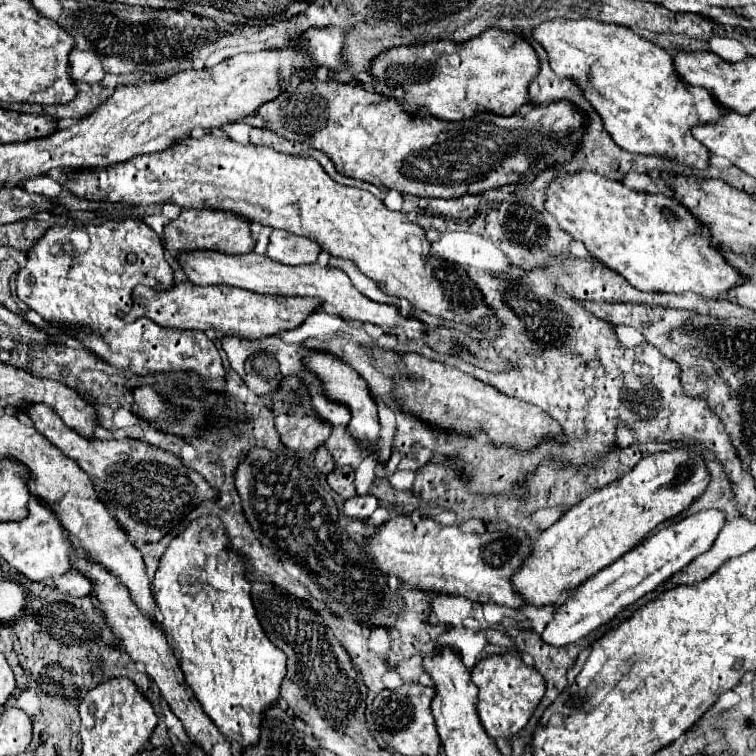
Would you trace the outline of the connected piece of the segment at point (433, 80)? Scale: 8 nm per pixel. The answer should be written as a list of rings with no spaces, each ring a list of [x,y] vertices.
[[[486,30],[478,38],[466,42],[434,40],[426,44],[394,46],[378,54],[370,66],[374,92],[396,98],[398,102],[402,102],[402,110],[406,110],[408,114],[418,114],[420,110],[426,110],[438,120],[464,120],[472,118],[476,112],[512,116],[518,108],[526,104],[526,86],[530,78],[534,78],[534,74],[538,74],[538,56],[534,48],[518,34],[502,34],[502,30]]]

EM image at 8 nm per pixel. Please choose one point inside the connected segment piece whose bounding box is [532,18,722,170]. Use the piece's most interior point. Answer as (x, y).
(630, 82)

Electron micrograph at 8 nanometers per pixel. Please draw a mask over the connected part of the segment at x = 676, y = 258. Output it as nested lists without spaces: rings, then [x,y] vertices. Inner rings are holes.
[[[582,170],[554,178],[546,188],[544,208],[556,218],[564,232],[568,232],[574,240],[580,240],[594,258],[624,276],[638,290],[676,294],[696,292],[704,294],[706,298],[724,298],[726,292],[742,280],[738,270],[726,264],[722,254],[710,246],[710,236],[702,228],[702,224],[674,198],[668,198],[664,194],[636,192],[626,188],[622,182]]]

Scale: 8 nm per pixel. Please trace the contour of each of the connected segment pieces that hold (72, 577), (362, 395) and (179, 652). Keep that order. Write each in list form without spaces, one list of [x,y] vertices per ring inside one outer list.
[[[68,570],[64,576],[54,580],[54,586],[58,588],[58,592],[70,594],[74,598],[82,598],[92,592],[92,584],[78,570]]]
[[[308,350],[306,352],[306,358],[304,358],[304,364],[314,370],[320,378],[322,378],[322,386],[326,390],[326,394],[330,398],[334,398],[336,402],[342,402],[350,408],[350,414],[352,414],[352,420],[348,424],[348,432],[366,448],[366,450],[376,450],[376,442],[378,442],[378,434],[380,434],[380,422],[378,422],[378,408],[376,408],[376,402],[372,400],[364,380],[350,368],[346,366],[342,360],[326,354],[326,352],[316,352],[316,350]]]
[[[208,516],[192,522],[170,542],[152,586],[154,600],[162,612],[162,628],[172,642],[172,650],[180,662],[186,684],[192,688],[202,710],[212,718],[224,738],[248,748],[260,740],[264,712],[278,704],[280,684],[286,676],[286,654],[266,638],[250,600],[250,580],[244,574],[246,568],[242,558],[228,550],[224,524],[216,516]]]

